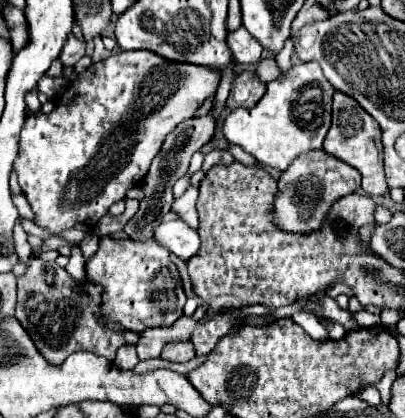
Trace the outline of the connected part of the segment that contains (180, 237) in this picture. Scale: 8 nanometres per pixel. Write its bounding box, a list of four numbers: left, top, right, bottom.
[155,220,199,260]

